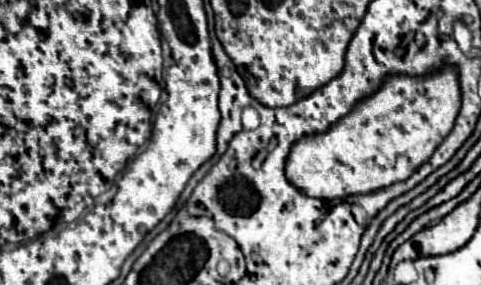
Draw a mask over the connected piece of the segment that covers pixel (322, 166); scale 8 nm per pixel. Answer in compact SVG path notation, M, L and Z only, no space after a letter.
M443 65L441 69L437 69L435 73L427 73L427 75L419 75L419 77L411 77L411 75L387 75L381 81L381 87L369 95L363 97L345 117L341 117L337 123L333 123L325 133L313 133L313 135L303 135L299 141L295 141L291 145L291 151L287 155L285 161L285 177L291 185L295 185L303 195L307 197L315 197L315 199L345 199L351 195L365 195L365 193L373 193L381 187L389 187L395 181L405 181L409 179L425 161L429 161L429 157L433 155L433 151L439 147L439 143L449 135L449 131L455 125L457 113L461 109L461 87L459 87L459 71L453 65Z

